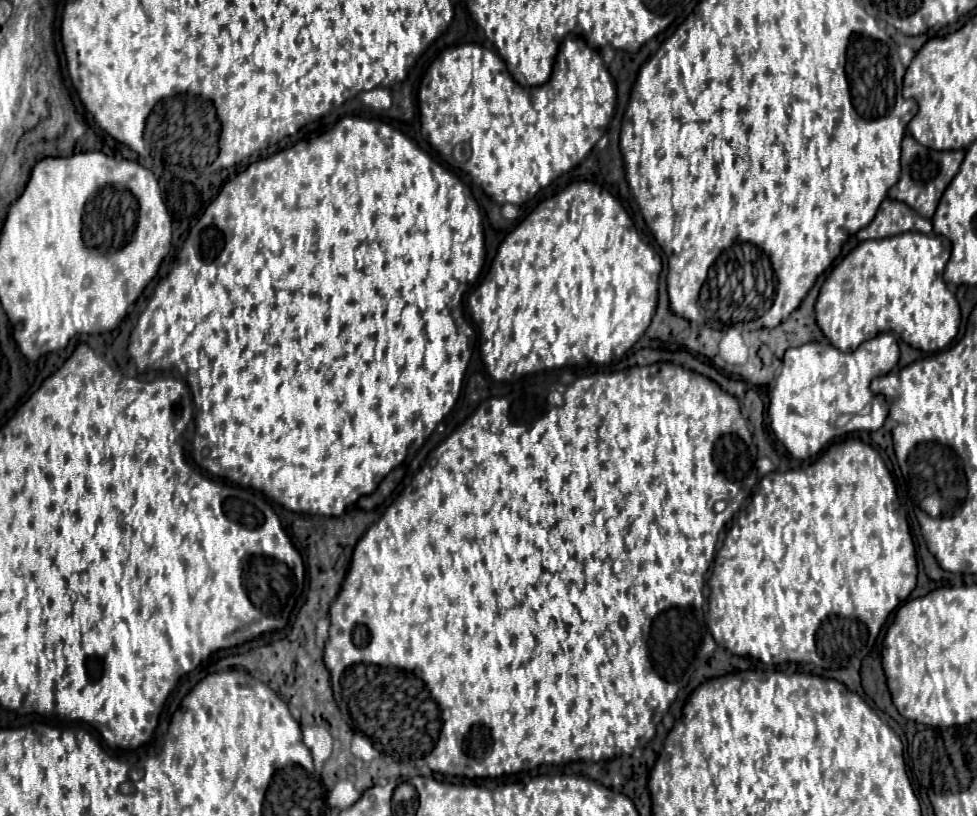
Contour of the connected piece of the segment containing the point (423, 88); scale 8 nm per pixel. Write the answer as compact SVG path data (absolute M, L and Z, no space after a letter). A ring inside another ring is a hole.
M567 37L563 41L549 81L535 89L523 89L507 71L505 61L497 53L477 43L465 43L443 51L431 63L419 85L423 137L451 167L469 173L473 181L499 205L523 205L525 201L533 199L539 189L547 187L553 179L579 165L605 133L613 117L613 109L615 87L599 51L593 47L589 51L589 45L575 37Z

